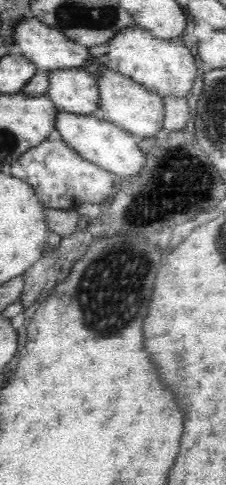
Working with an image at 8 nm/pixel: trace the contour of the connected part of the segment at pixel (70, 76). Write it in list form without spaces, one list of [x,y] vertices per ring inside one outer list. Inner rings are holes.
[[[56,70],[47,74],[50,79],[47,95],[58,112],[92,117],[101,111],[98,79],[88,71]]]

